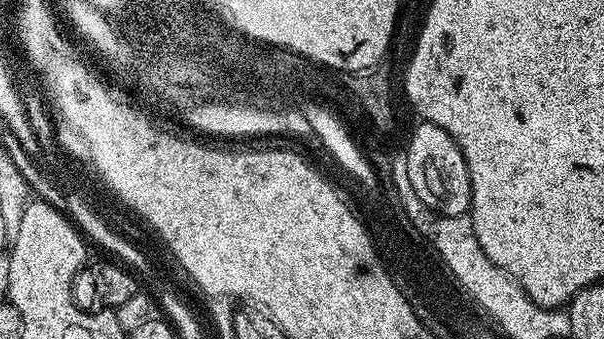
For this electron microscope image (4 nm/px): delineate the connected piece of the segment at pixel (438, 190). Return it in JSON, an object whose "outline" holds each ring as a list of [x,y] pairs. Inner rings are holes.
{"outline":[[[418,122],[409,138],[408,148],[404,152],[407,171],[413,171],[410,181],[415,181],[415,190],[419,201],[428,203],[430,209],[438,215],[463,215],[470,210],[471,177],[467,161],[459,145],[439,125]],[[429,183],[429,192],[422,189]]]}

